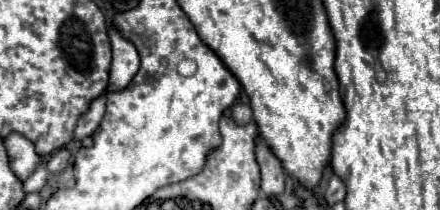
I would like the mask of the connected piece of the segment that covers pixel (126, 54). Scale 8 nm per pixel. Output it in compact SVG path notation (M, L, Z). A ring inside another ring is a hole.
M109 29L109 41L113 49L113 61L111 61L111 71L109 71L109 87L107 91L121 91L125 89L133 75L139 69L139 55L133 47L131 41L121 37L119 31Z

